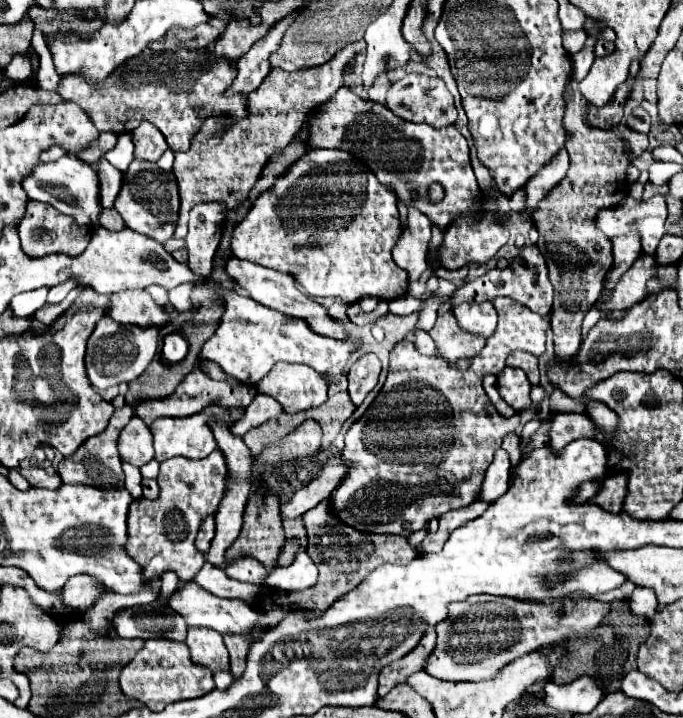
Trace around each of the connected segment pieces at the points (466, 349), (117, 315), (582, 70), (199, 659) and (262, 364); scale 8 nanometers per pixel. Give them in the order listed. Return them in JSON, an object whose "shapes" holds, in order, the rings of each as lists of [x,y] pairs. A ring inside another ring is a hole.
{"shapes":[[[[441,303],[437,311],[437,323],[429,335],[437,343],[437,355],[451,365],[461,359],[473,359],[485,347],[485,339],[481,335],[471,335],[457,327],[449,303]]],[[[121,291],[111,297],[111,307],[107,315],[119,323],[135,323],[139,327],[147,325],[165,325],[169,317],[163,307],[155,305],[155,301],[145,291]]],[[[587,39],[585,47],[571,57],[571,63],[573,63],[573,81],[585,79],[585,75],[589,73],[589,67],[591,67],[591,63],[595,59],[593,57],[593,45],[595,45],[595,39]]],[[[189,627],[185,643],[191,649],[191,659],[195,659],[195,663],[205,665],[211,671],[229,665],[229,651],[217,631],[205,627]]],[[[215,283],[215,293],[225,299],[225,311],[217,331],[203,345],[199,357],[219,363],[225,373],[241,379],[241,383],[257,383],[277,361],[305,363],[309,367],[315,367],[317,371],[327,371],[329,381],[333,381],[343,369],[351,351],[359,345],[341,343],[327,335],[319,335],[309,327],[305,319],[297,319],[291,315],[287,317],[271,307],[263,307],[251,297],[243,297],[237,291],[223,289],[219,283]]]]}

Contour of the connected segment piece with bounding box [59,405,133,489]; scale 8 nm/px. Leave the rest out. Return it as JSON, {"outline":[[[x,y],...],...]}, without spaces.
{"outline":[[[129,405],[121,407],[121,409],[115,409],[113,415],[111,415],[111,421],[107,425],[107,429],[99,435],[93,435],[93,439],[85,441],[73,455],[65,457],[61,463],[59,463],[59,475],[69,477],[69,483],[83,483],[83,485],[93,485],[93,487],[101,487],[101,489],[115,489],[115,487],[123,487],[123,481],[125,481],[125,475],[123,475],[123,469],[121,469],[121,457],[119,457],[119,451],[117,451],[117,437],[121,433],[121,429],[125,427],[125,423],[131,419],[133,415],[133,409]]]}

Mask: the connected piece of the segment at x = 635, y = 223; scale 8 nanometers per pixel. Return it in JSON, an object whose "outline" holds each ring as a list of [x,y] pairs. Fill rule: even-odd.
{"outline":[[[627,195],[619,205],[609,207],[609,209],[601,209],[595,217],[595,227],[605,233],[607,237],[615,237],[615,235],[625,235],[625,233],[639,233],[641,237],[641,247],[643,251],[655,251],[661,237],[665,235],[665,219],[667,219],[667,203],[665,203],[665,195],[655,195],[647,201],[637,201],[631,195]]]}

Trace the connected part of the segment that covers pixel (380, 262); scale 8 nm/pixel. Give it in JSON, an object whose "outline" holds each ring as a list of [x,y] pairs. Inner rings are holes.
{"outline":[[[297,159],[283,175],[275,179],[271,189],[263,191],[255,199],[247,215],[231,227],[231,249],[233,255],[239,259],[247,259],[257,265],[293,275],[301,289],[313,297],[341,297],[345,305],[351,305],[367,295],[389,301],[395,297],[403,297],[409,289],[407,271],[397,267],[391,257],[393,245],[401,237],[401,231],[403,229],[397,211],[397,197],[389,187],[383,187],[379,181],[375,181],[375,175],[367,171],[367,167],[355,163],[355,159]],[[307,163],[319,163],[321,173],[307,173]],[[311,213],[329,217],[301,219],[301,215]]]}

